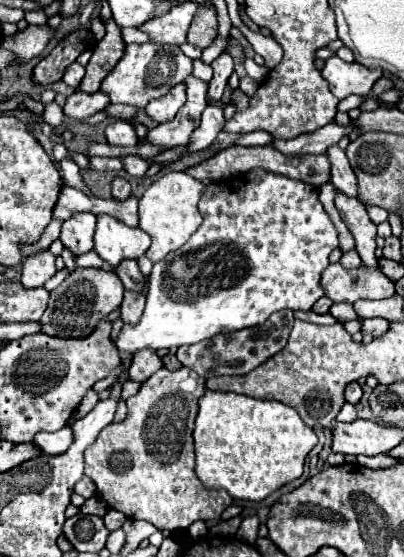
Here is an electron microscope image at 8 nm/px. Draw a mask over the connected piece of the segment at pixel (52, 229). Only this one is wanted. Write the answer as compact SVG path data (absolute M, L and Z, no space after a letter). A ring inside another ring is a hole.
M51 219L51 223L47 225L47 229L43 231L43 235L41 235L41 239L35 243L35 245L31 245L31 247L23 247L23 257L27 257L27 255L31 255L33 251L37 251L37 249L47 249L57 237L59 237L59 231L61 231L61 219Z

